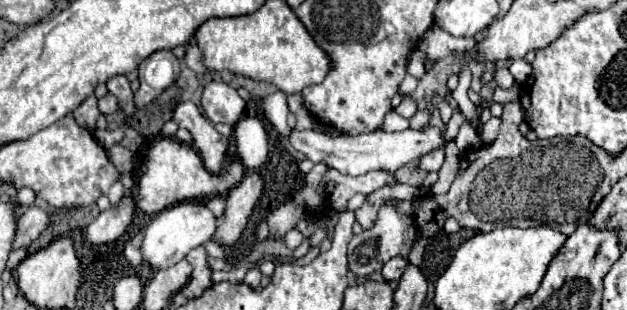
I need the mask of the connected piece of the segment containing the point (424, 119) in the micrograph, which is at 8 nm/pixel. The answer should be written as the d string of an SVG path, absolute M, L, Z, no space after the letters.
M418 110L412 118L410 118L410 126L414 128L414 130L420 130L420 128L424 128L424 126L428 126L430 124L430 110Z

